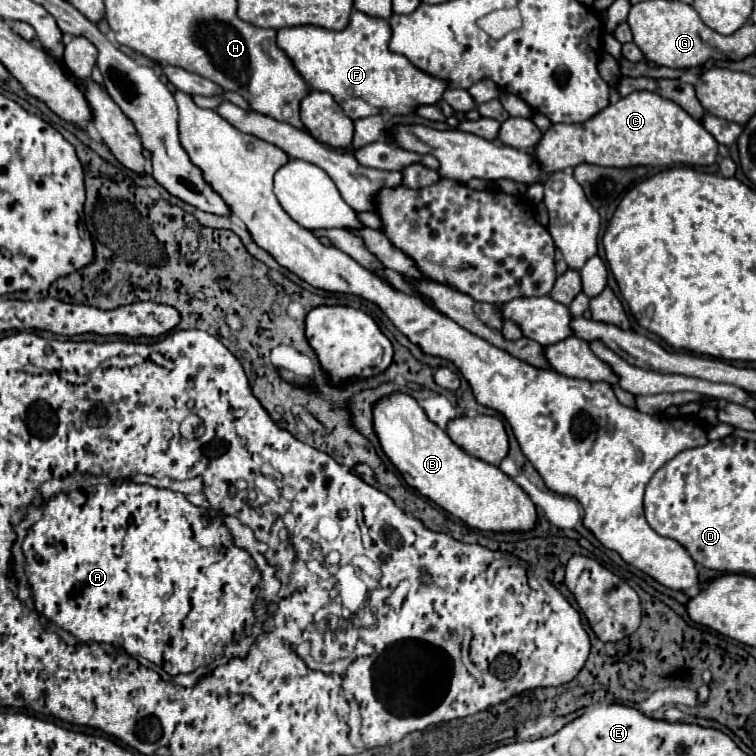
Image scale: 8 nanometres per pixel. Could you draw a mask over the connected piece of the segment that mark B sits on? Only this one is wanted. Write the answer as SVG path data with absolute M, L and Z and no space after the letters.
M393 392L373 404L373 430L381 450L401 472L405 482L433 500L467 526L493 532L527 532L535 526L537 512L531 498L497 466L473 458L451 442L445 430L433 424L413 396Z

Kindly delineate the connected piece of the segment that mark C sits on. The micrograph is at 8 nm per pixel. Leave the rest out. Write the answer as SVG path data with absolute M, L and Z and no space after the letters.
M631 92L625 98L609 104L605 110L597 112L593 118L581 124L553 124L535 146L535 158L543 166L545 172L557 172L569 166L579 166L583 162L597 166L671 166L671 164L689 164L689 166L711 166L717 160L717 140L703 128L701 122L691 118L681 106L661 98L657 92Z

